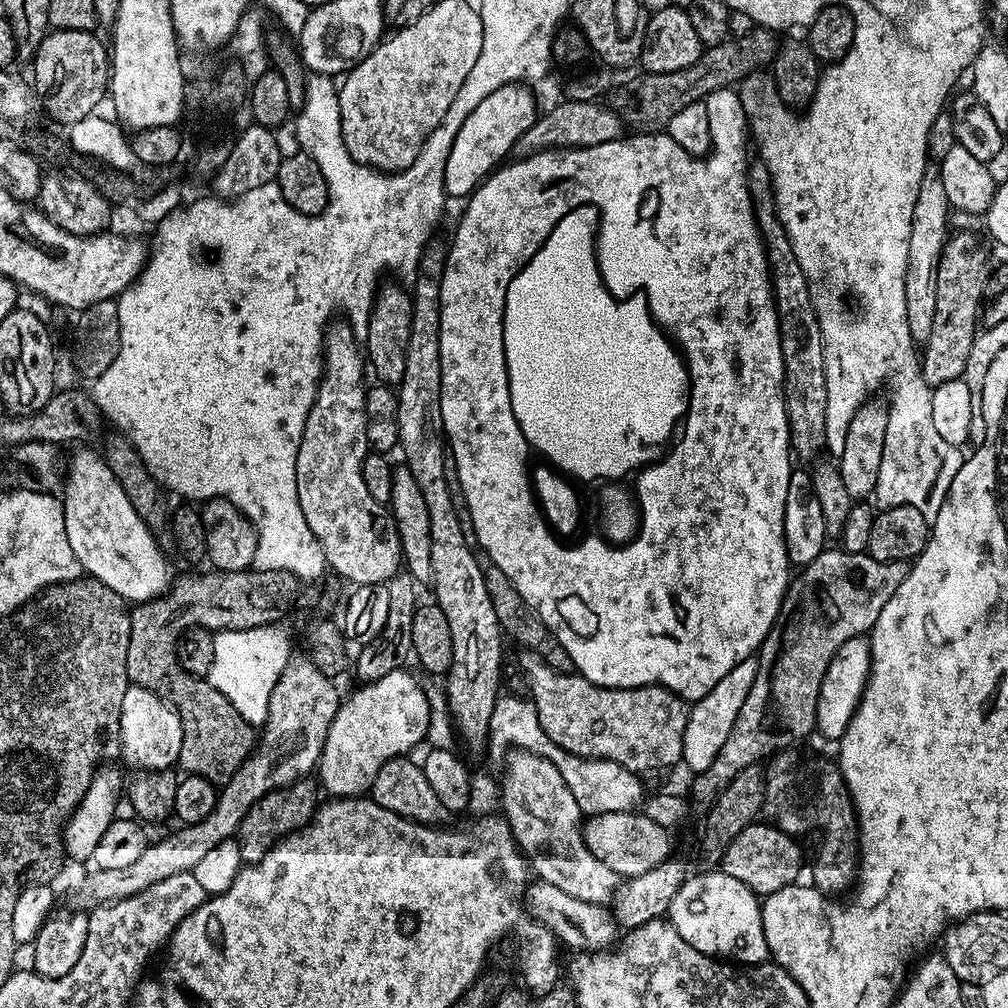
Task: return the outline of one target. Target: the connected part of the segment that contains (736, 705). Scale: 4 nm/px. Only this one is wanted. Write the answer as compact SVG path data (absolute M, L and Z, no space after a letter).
M749 658L738 662L718 686L714 686L701 700L691 705L686 734L682 734L682 764L692 774L705 772L718 758L718 750L726 746L726 738L730 738L730 726L734 726L734 718L738 718L738 710L742 710L742 702L746 702L746 694L750 694L750 686L754 686L754 674L758 674L756 660Z

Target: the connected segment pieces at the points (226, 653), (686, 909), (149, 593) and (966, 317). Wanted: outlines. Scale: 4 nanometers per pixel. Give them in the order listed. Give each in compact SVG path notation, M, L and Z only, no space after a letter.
M280 622L261 624L258 628L220 630L214 635L214 662L207 682L232 703L247 724L264 725L270 694L274 694L274 686L293 655L292 642L284 626Z
M700 870L697 876L685 879L666 916L694 950L740 966L755 966L765 963L770 956L761 907L757 893L738 882L738 878L730 878L723 870Z
M96 451L76 452L66 464L66 483L62 488L62 501L64 503L64 521L66 522L66 538L70 538L70 550L74 550L74 558L78 558L83 571L89 577L102 582L114 590L114 594L121 596L126 602L143 602L155 600L163 596L170 587L168 564L156 545L153 529L138 518L138 510L130 506L130 498L126 498L126 490L114 478L114 470L103 460Z
M953 231L944 246L944 253L940 255L934 326L930 326L930 338L922 346L921 373L932 389L942 382L959 380L964 375L970 348L978 333L989 271L988 252L980 245L979 238L972 232Z

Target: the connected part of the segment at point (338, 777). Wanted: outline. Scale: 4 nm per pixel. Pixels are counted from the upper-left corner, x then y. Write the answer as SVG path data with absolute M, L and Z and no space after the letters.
M399 668L386 678L378 678L373 684L364 684L341 703L340 711L334 714L334 722L326 734L324 749L320 755L318 784L324 788L332 798L360 798L371 789L378 770L387 760L393 760L395 756L411 753L411 748L416 748L425 743L428 727L430 726L430 703L429 693L420 689L420 684L408 673L408 670Z

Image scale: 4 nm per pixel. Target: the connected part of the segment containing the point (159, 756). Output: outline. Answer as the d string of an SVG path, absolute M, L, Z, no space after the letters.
M130 686L126 690L126 698L122 698L120 707L120 756L128 764L133 764L133 769L146 772L163 772L171 769L177 763L179 751L183 742L182 722L175 708L171 708L165 700L159 700L150 690Z

